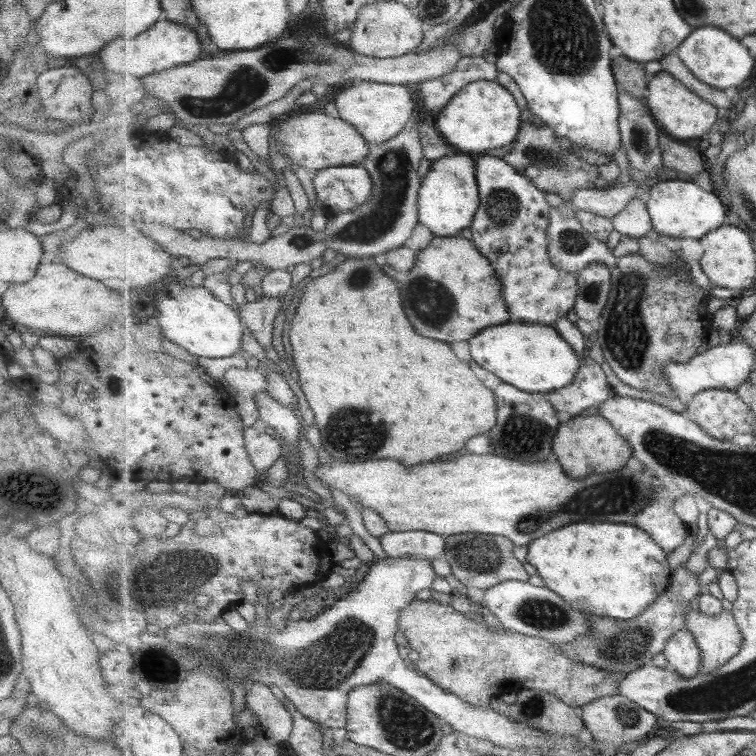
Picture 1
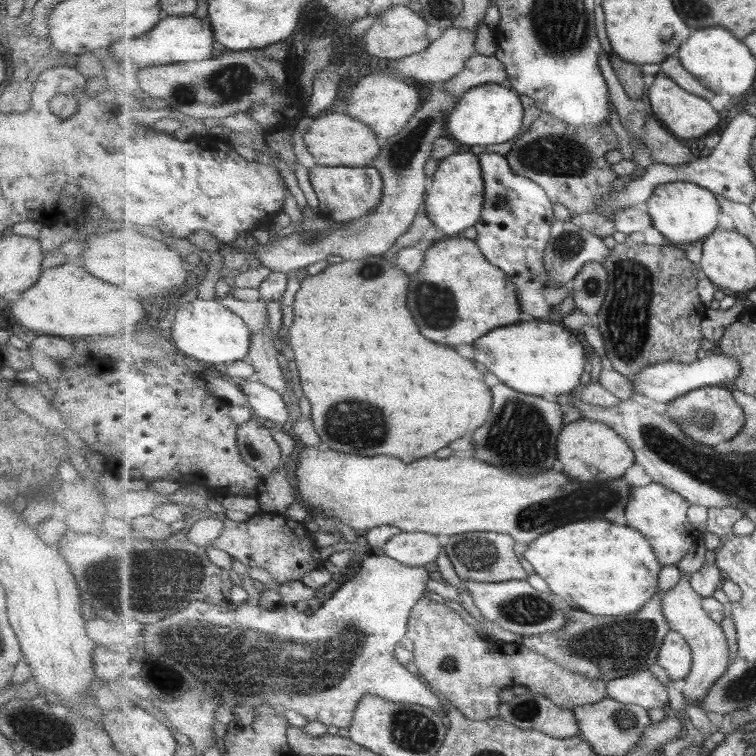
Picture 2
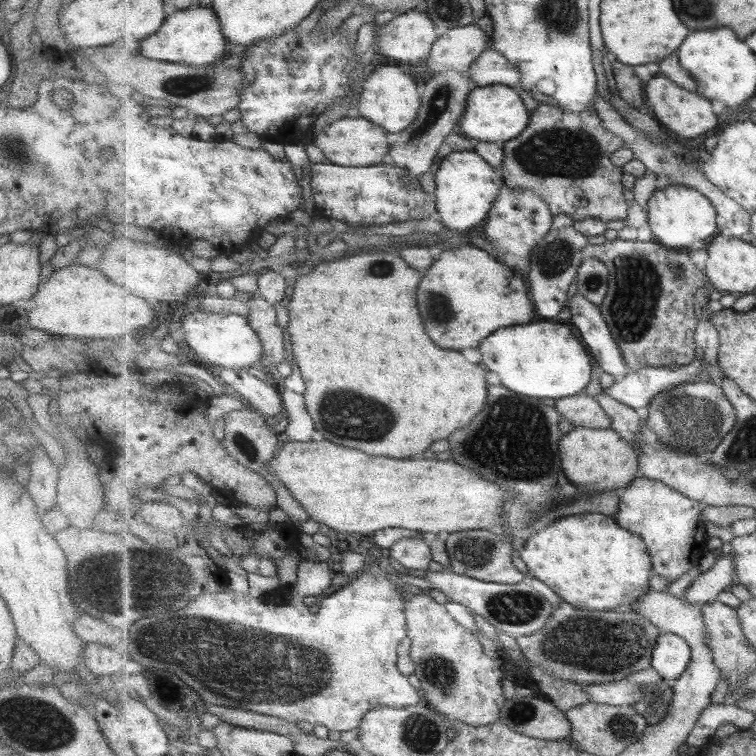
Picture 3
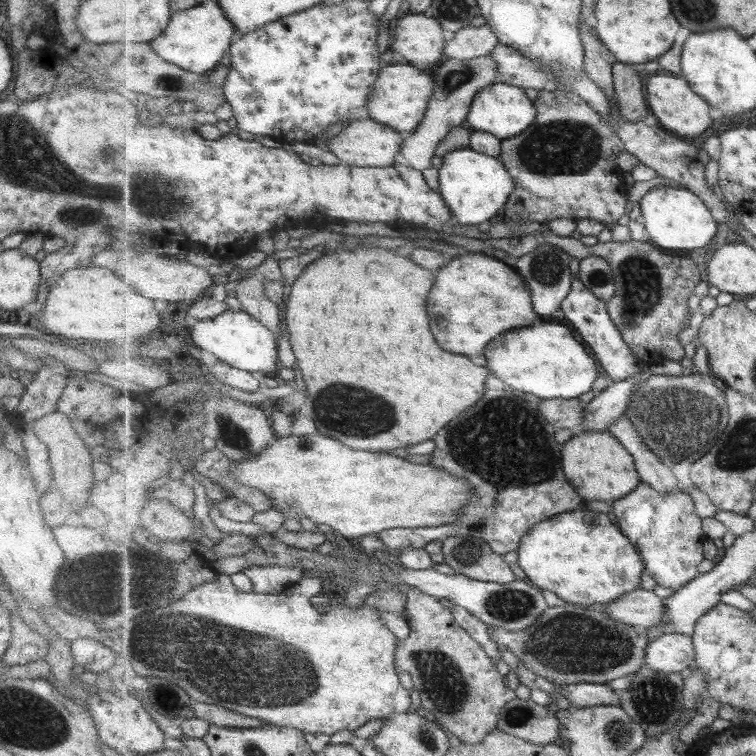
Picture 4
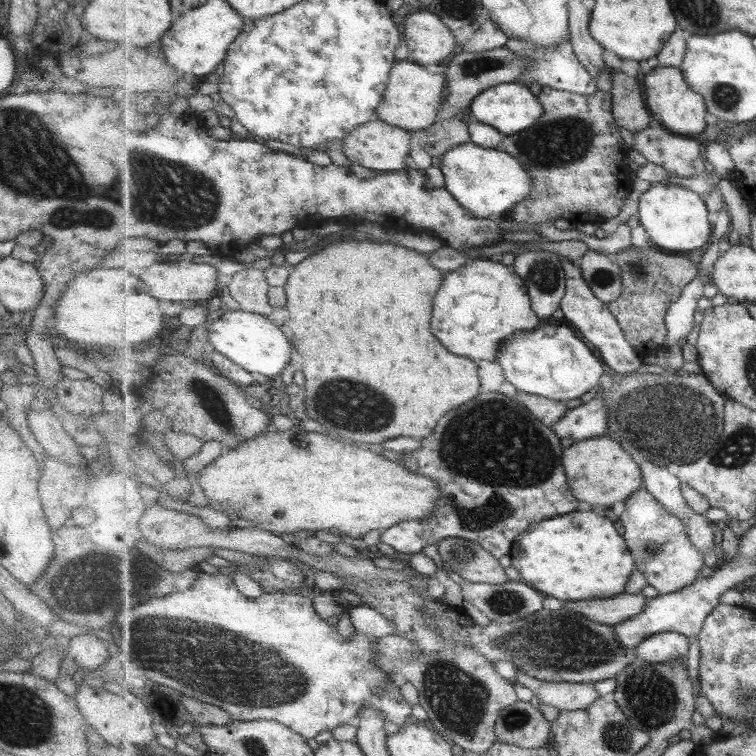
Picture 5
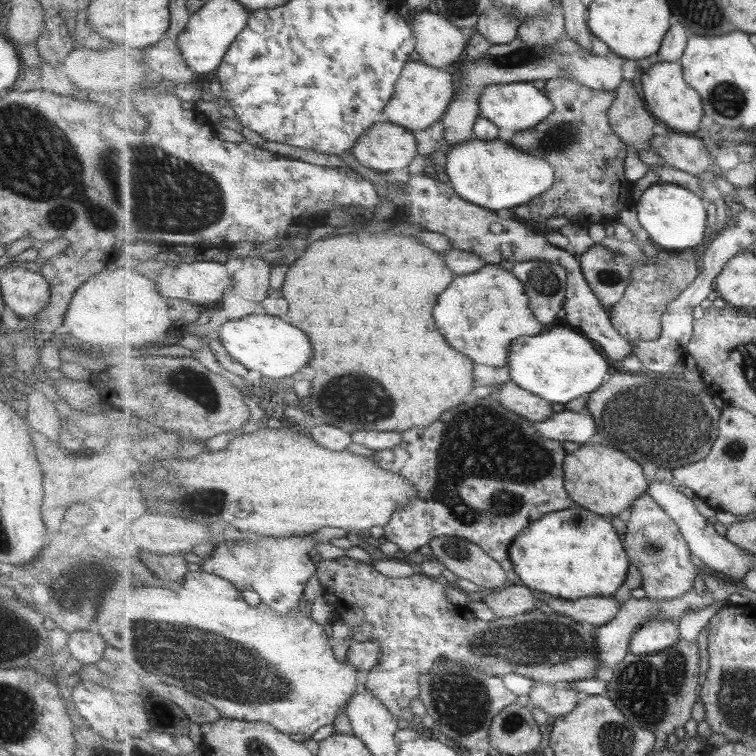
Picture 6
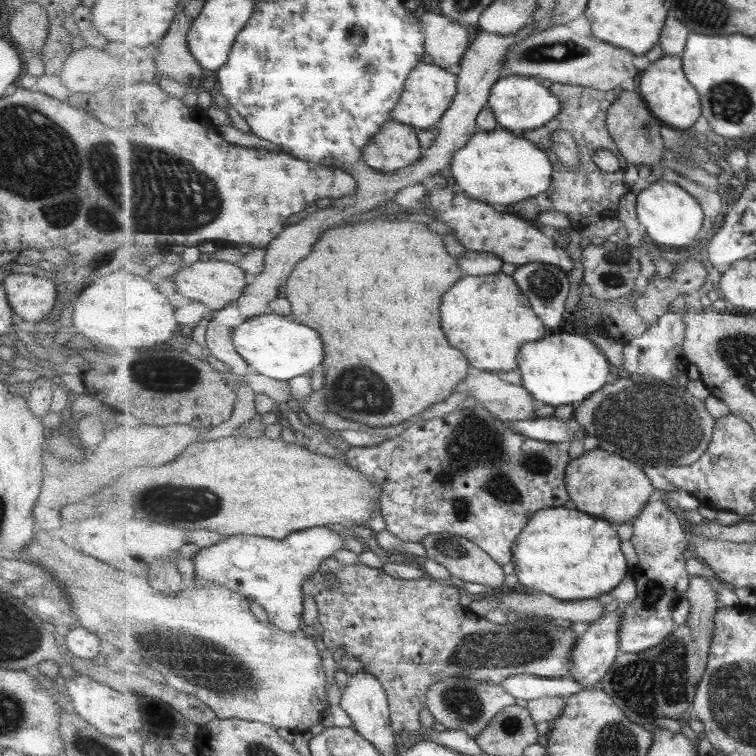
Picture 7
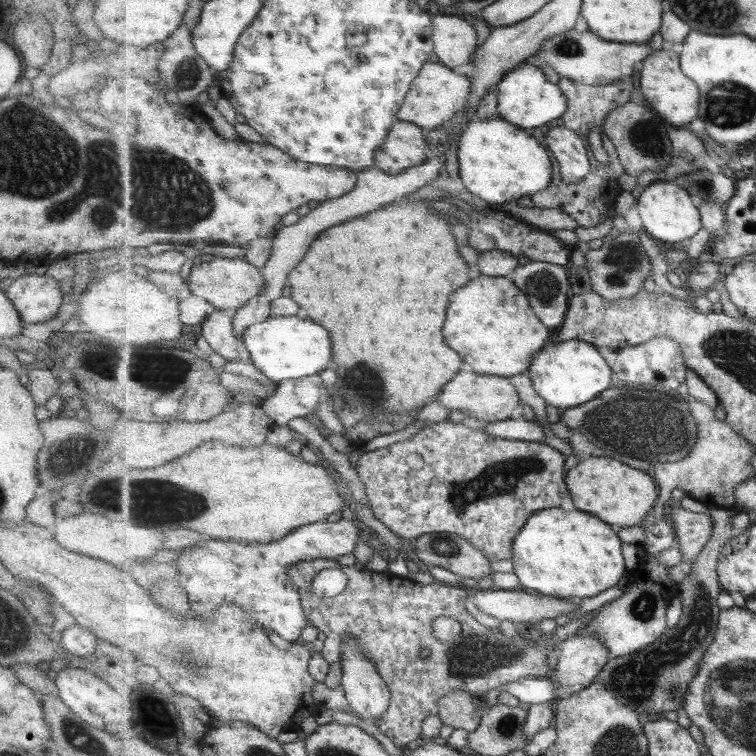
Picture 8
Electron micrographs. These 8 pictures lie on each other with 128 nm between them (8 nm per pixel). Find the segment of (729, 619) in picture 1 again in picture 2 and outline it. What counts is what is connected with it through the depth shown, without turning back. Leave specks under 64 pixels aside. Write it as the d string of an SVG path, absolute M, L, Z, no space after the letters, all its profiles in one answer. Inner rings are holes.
M683 575L674 587L664 592L661 603L663 603L665 617L673 631L681 633L692 648L692 671L684 679L682 694L687 704L697 706L697 703L705 699L709 689L713 688L717 680L721 679L730 667L727 638L719 622L714 621L709 617L709 613L705 612L703 597L699 597L693 590L690 577Z

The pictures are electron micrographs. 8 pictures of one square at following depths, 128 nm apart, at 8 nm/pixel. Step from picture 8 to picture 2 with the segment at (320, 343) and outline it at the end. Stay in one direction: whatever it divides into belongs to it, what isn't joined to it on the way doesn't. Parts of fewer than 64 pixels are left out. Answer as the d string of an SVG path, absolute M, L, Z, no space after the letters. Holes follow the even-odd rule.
M199 296L192 302L179 305L169 334L176 346L183 350L183 354L187 352L197 360L215 364L215 367L219 368L245 358L252 346L252 330L245 320L224 304L217 302L214 297L205 300Z

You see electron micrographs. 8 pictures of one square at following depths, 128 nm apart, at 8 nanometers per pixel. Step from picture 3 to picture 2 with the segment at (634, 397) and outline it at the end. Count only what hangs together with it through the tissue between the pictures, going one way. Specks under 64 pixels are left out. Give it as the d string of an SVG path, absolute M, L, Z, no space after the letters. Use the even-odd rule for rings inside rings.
M723 351L707 352L702 354L702 357L691 364L683 364L675 361L667 361L643 368L639 372L637 378L631 378L633 389L635 389L634 396L645 396L651 399L651 402L665 402L669 403L691 390L705 386L726 386L729 387L734 384L739 372L741 372L741 365L739 359L733 355L727 355Z

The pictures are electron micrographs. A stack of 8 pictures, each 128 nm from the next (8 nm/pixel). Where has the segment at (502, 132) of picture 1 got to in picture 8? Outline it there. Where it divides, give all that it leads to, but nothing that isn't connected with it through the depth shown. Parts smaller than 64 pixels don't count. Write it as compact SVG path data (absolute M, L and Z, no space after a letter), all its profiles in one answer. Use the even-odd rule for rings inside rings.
M525 64L512 71L498 86L499 88L499 115L517 124L521 128L539 128L553 120L561 119L568 111L569 98L561 90L559 84L547 80L543 70L537 66Z

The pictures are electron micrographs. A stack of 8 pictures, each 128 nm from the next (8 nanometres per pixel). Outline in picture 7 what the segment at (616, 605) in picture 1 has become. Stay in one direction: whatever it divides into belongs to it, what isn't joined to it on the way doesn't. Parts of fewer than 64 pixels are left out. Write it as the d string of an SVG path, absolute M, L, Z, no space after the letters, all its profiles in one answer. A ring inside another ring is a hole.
M549 508L538 511L530 522L529 528L525 528L512 547L516 575L524 587L537 588L559 600L597 599L601 594L615 590L627 573L632 571L622 552L621 538L607 520L589 516L579 510Z

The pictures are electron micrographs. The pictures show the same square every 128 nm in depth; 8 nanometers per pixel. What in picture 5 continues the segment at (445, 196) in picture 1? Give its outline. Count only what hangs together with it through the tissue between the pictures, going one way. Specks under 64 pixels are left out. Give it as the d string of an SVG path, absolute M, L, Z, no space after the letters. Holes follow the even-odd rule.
M471 142L461 144L443 156L440 167L449 192L469 214L477 218L503 218L503 214L511 211L533 192L532 173L525 168L525 164L503 150L482 148Z

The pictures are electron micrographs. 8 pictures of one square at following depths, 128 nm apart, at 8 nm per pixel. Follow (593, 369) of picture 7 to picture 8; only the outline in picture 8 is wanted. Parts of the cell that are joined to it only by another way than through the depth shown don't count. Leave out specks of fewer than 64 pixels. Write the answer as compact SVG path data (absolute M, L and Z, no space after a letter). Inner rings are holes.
M556 340L556 343L545 345L545 348L535 354L526 374L531 378L534 390L546 403L570 409L596 399L609 389L614 372L611 367L594 344L584 340Z

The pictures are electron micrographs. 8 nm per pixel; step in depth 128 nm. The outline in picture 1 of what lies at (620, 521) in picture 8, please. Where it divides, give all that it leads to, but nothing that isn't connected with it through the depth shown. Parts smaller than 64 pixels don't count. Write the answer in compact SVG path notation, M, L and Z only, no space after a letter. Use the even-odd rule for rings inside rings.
M599 412L585 417L577 415L565 418L555 437L554 452L565 472L579 479L621 470L629 462L629 458L634 456L629 441Z

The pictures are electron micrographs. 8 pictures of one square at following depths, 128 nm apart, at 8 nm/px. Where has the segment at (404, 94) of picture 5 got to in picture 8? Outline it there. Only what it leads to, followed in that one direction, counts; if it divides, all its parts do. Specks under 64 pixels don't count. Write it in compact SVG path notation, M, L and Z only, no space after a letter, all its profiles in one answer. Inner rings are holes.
M427 62L421 70L412 90L409 91L405 104L397 113L398 120L420 125L423 129L438 129L451 121L469 102L472 82L468 76L455 74L447 65L441 62Z

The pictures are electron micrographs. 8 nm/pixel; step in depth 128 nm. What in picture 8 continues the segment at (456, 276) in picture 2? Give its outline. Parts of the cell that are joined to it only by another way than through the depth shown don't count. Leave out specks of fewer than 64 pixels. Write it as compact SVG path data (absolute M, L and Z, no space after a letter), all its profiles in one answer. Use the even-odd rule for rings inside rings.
M475 274L471 282L461 288L459 292L453 292L453 300L449 306L449 316L445 322L445 340L449 340L449 346L455 348L472 367L472 370L480 375L491 375L509 378L517 374L526 374L533 357L545 348L545 344L554 337L555 331L543 324L536 315L528 297L514 283L512 277L497 277Z

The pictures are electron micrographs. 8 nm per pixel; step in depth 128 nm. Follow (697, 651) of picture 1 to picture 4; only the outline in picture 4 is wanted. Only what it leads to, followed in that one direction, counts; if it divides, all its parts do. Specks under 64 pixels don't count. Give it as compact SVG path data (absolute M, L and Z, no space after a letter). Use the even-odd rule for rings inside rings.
M663 633L651 639L645 662L651 669L667 675L692 671L695 660L696 645L691 635Z

